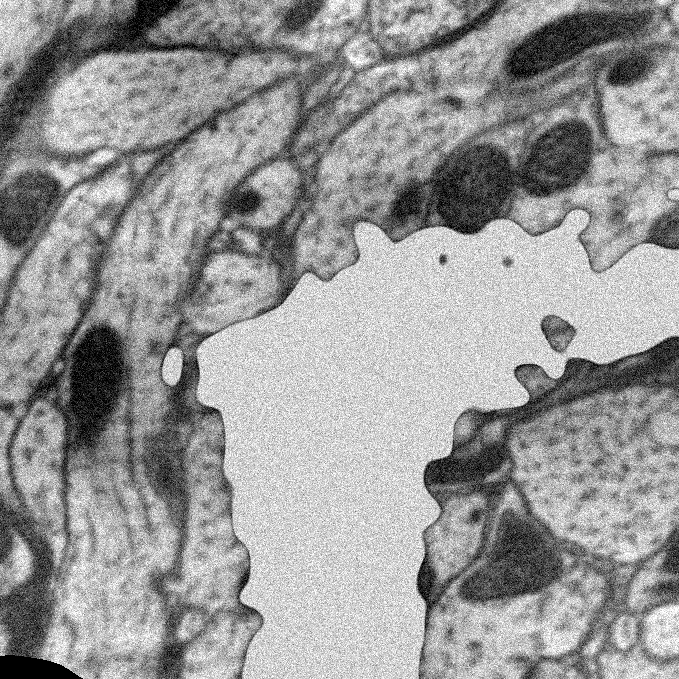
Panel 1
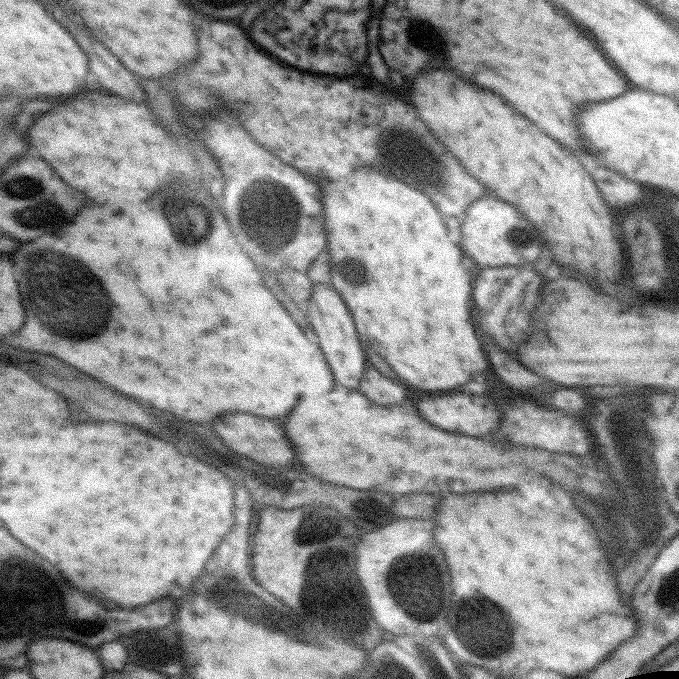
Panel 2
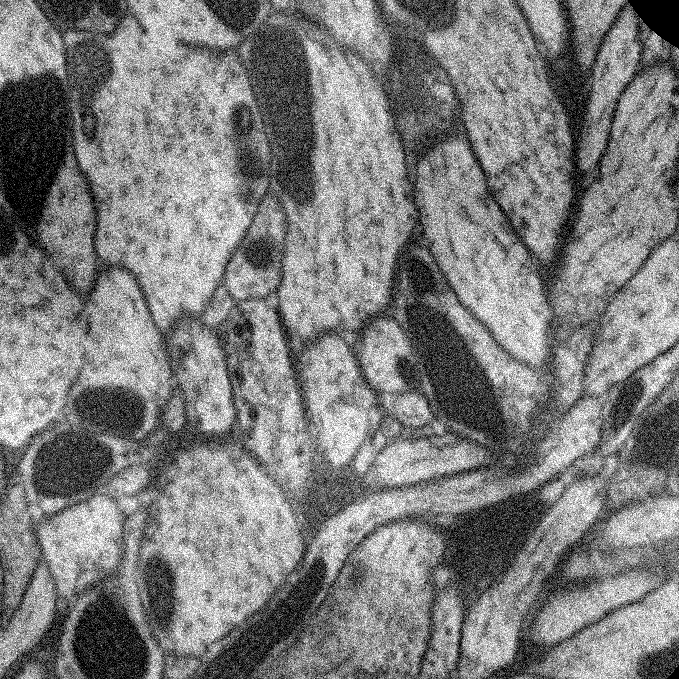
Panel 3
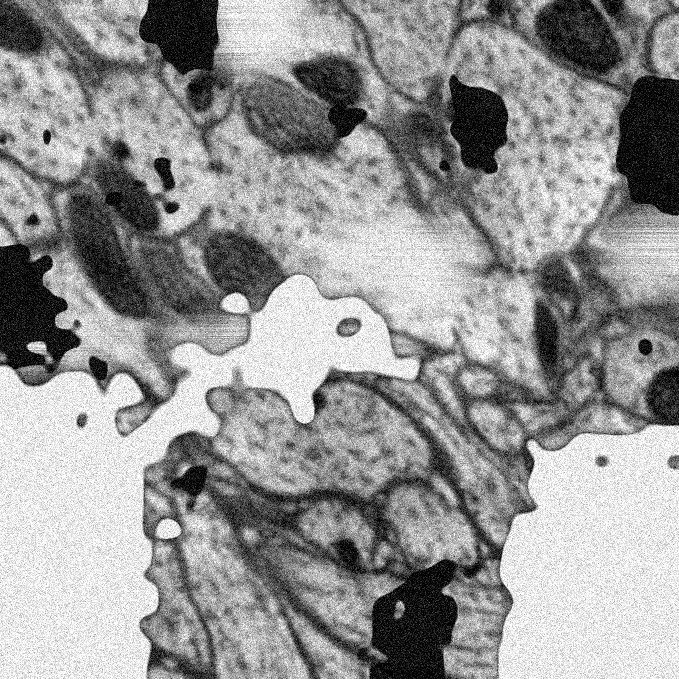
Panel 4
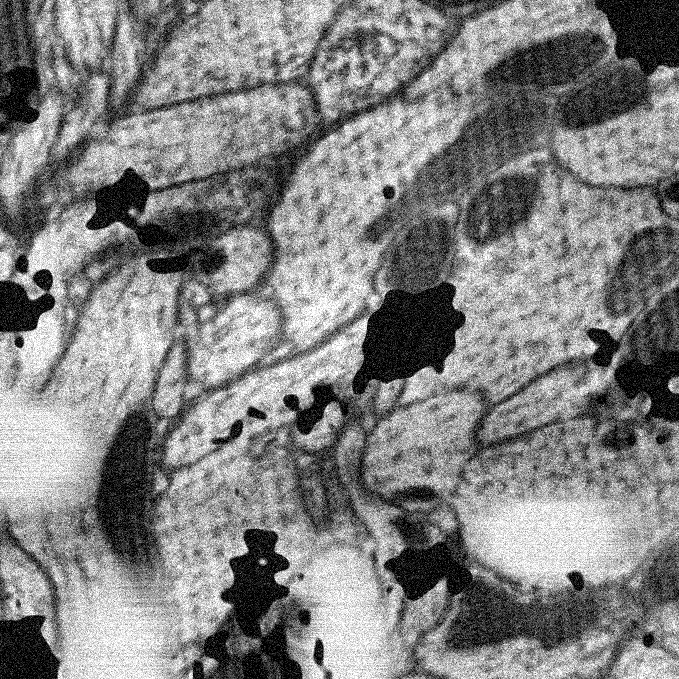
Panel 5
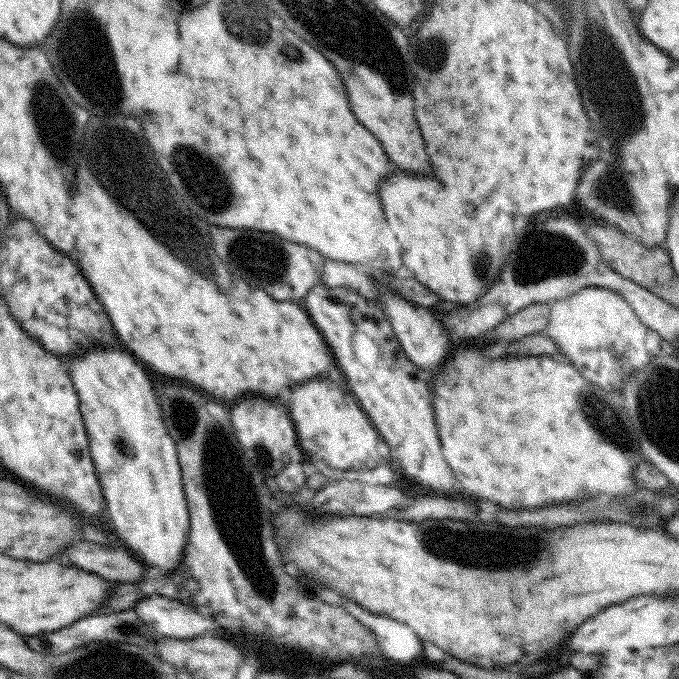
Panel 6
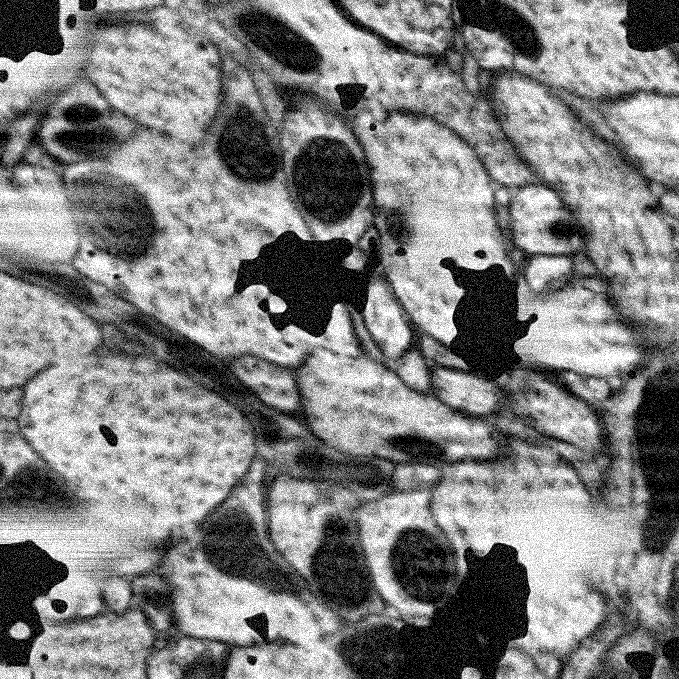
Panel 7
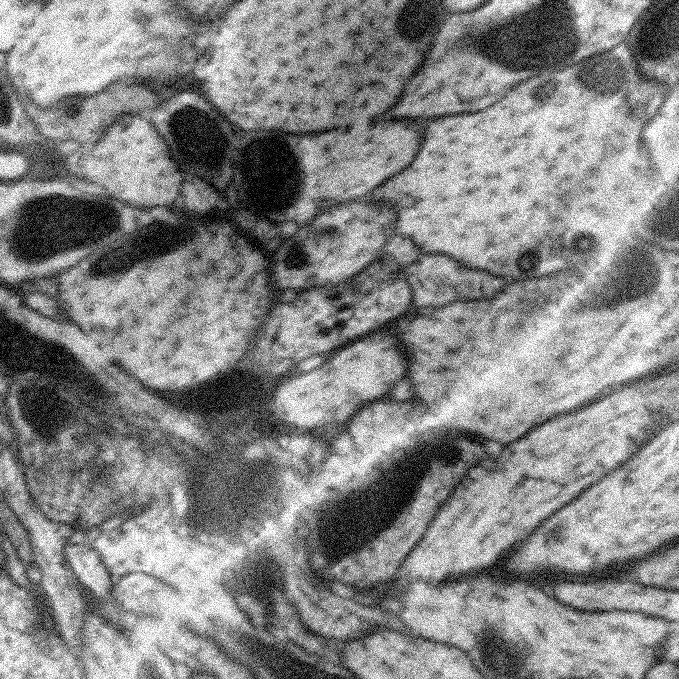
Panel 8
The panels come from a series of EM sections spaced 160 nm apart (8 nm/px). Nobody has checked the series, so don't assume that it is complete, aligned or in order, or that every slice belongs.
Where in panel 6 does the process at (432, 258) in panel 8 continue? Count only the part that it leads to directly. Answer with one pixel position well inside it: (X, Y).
(288, 270)

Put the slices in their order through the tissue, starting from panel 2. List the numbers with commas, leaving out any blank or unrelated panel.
2, 7, 1, 4, 5, 6, 3, 8

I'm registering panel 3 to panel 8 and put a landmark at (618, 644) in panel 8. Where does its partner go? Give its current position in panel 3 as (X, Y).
(629, 146)

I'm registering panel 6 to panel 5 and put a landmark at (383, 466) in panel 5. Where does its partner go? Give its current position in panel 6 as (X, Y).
(465, 294)

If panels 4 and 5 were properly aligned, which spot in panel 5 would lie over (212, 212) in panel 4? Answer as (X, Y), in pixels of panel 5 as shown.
(556, 186)

